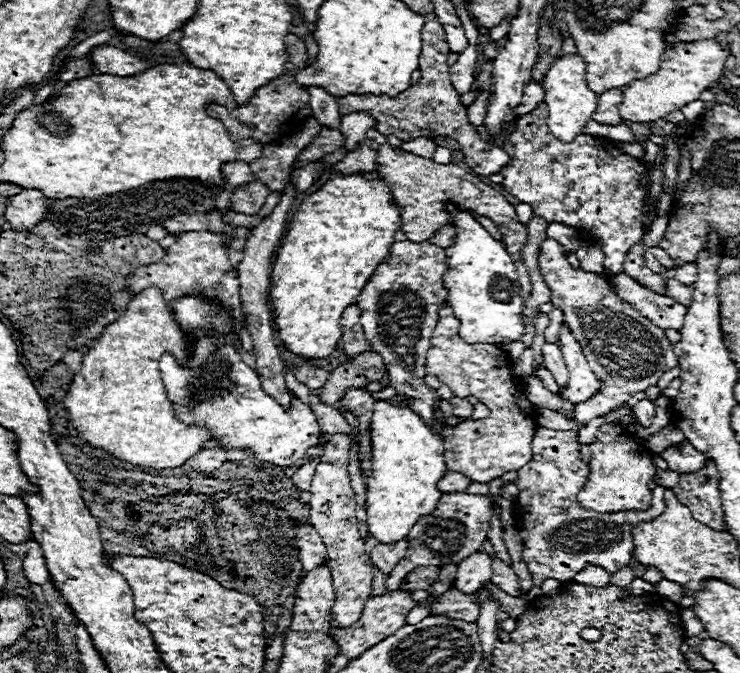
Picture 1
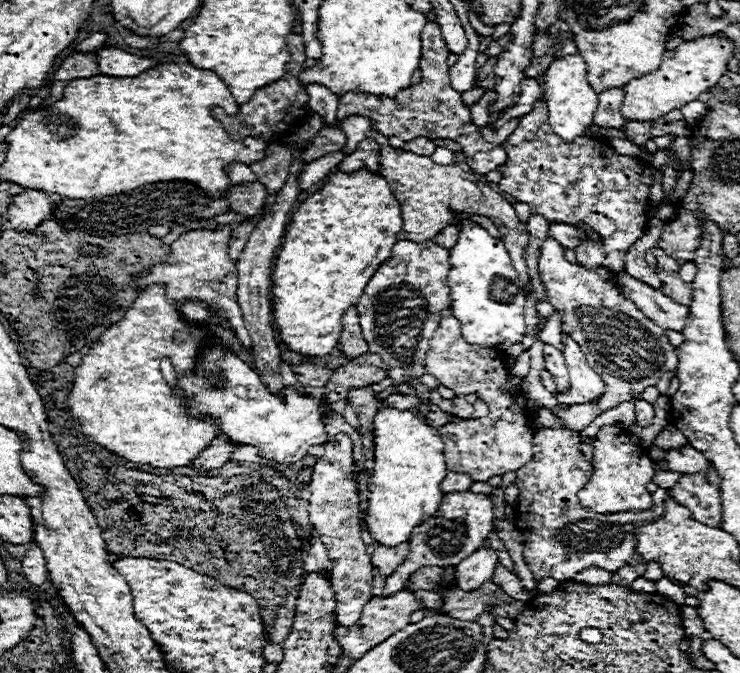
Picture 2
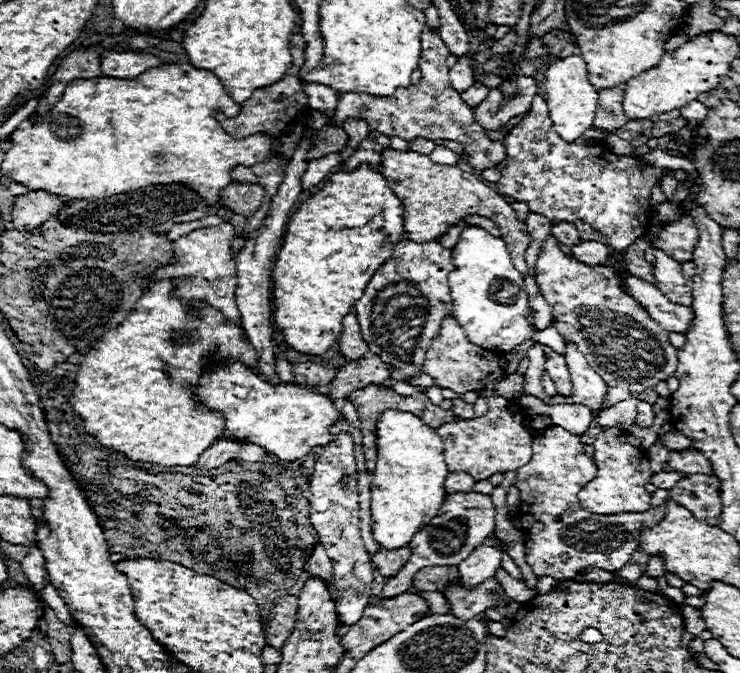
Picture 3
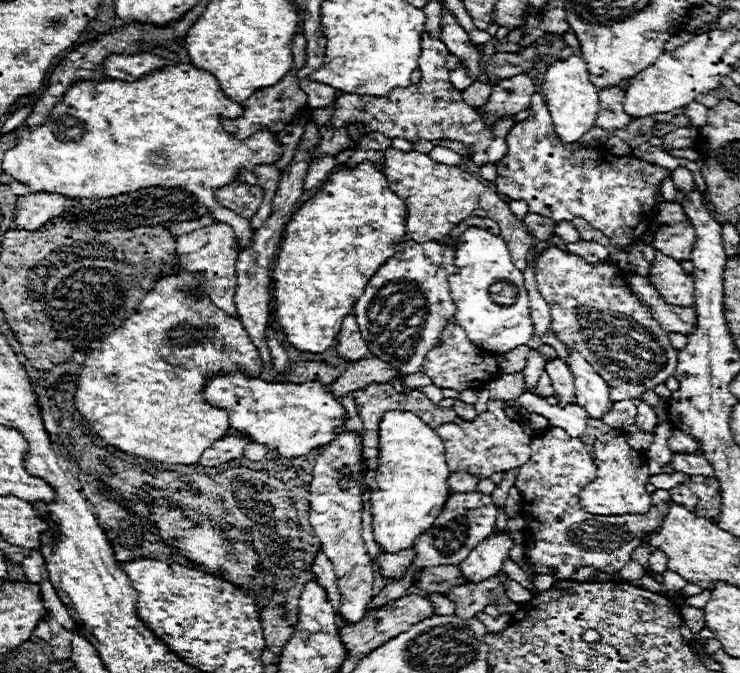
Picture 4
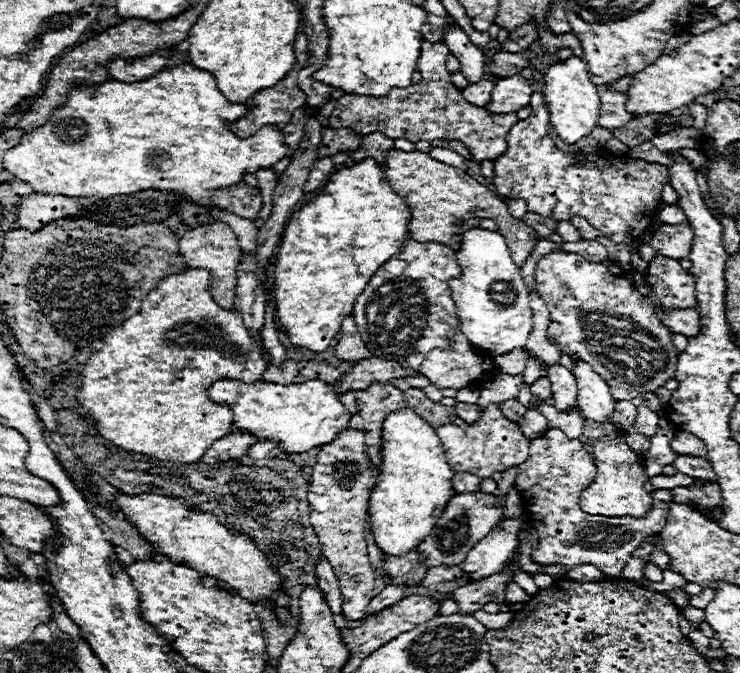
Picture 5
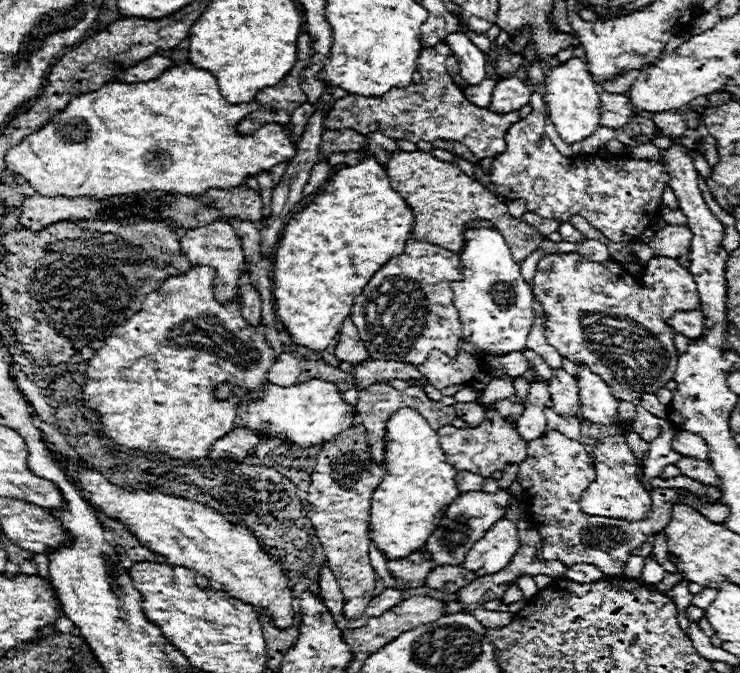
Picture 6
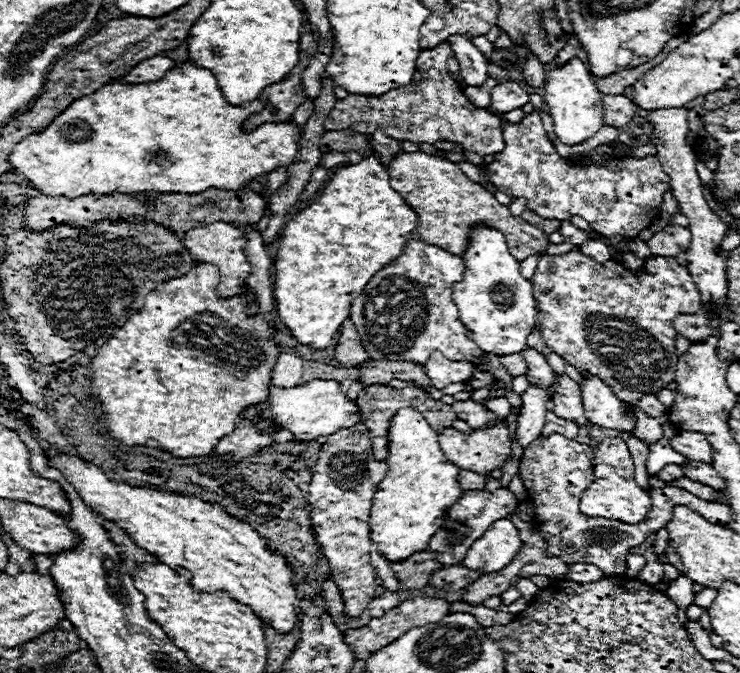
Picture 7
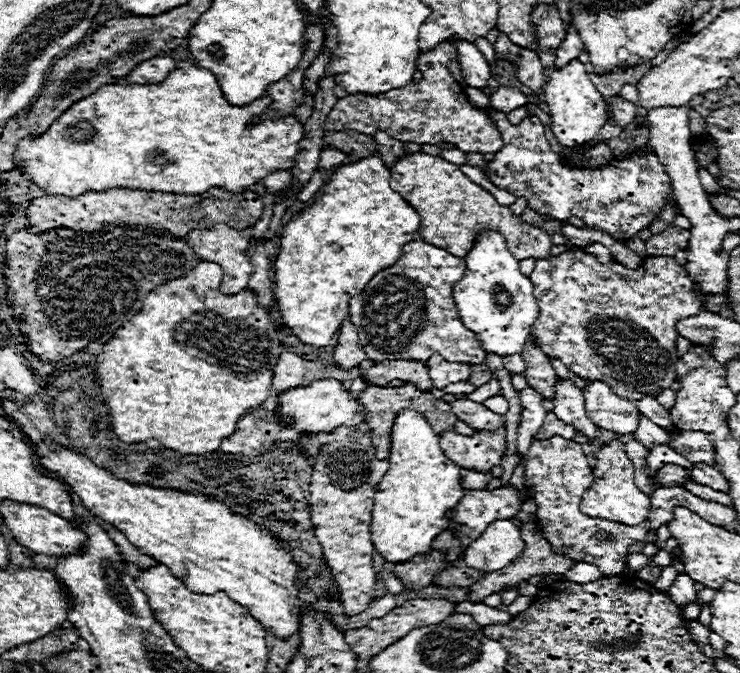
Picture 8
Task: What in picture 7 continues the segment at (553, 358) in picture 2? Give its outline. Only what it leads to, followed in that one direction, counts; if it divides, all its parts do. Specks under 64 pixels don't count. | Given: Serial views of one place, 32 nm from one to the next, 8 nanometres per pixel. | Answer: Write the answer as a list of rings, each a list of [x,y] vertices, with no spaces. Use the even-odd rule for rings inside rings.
[[[556,374],[554,384],[550,386],[550,392],[552,392],[556,416],[564,420],[574,420],[578,426],[592,426],[584,416],[580,386],[570,376]]]

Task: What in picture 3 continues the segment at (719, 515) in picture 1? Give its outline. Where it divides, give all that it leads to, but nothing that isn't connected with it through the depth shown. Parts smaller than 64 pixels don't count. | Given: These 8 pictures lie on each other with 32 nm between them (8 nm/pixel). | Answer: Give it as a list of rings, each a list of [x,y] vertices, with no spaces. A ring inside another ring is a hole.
[[[690,474],[670,488],[668,494],[684,508],[690,508],[698,520],[718,526],[722,511],[719,491],[720,480],[716,474]]]

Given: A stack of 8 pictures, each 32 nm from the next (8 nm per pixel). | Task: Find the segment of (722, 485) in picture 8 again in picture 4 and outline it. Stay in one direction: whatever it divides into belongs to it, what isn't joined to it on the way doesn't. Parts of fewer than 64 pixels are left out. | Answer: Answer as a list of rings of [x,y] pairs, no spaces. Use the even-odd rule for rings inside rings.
[[[672,454],[670,466],[688,476],[714,476],[710,462],[702,454]]]

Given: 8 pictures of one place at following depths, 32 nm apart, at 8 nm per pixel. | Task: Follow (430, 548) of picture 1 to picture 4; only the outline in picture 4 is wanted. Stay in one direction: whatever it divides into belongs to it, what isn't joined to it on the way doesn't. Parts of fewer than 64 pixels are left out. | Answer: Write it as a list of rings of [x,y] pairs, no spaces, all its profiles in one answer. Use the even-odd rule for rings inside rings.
[[[468,492],[468,494],[450,494],[450,498],[446,500],[446,504],[442,506],[440,516],[434,520],[432,528],[424,534],[420,534],[414,542],[414,560],[410,564],[410,568],[402,574],[402,578],[398,580],[390,580],[384,590],[372,598],[368,608],[378,608],[384,602],[396,600],[398,596],[404,596],[406,590],[412,586],[412,574],[420,568],[426,566],[440,566],[440,564],[452,564],[458,566],[462,560],[466,560],[466,556],[484,540],[494,532],[494,522],[496,522],[496,514],[498,508],[492,502],[492,496],[488,494],[480,494],[480,492]]]

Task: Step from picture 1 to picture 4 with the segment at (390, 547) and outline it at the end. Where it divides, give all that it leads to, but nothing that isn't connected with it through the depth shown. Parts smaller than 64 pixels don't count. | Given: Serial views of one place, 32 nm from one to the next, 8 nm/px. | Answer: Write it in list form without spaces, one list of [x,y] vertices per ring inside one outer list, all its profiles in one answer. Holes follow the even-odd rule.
[[[400,550],[398,554],[390,554],[390,552],[380,552],[376,558],[376,564],[380,566],[380,574],[386,578],[394,578],[400,576],[410,564],[412,564],[412,556],[414,550]]]

